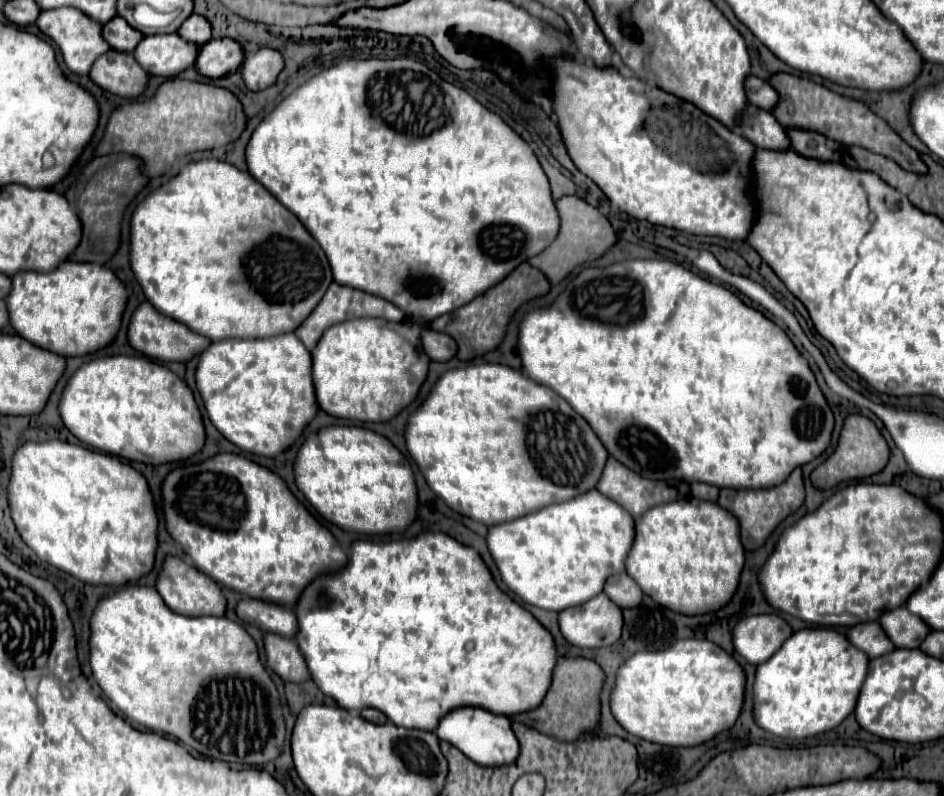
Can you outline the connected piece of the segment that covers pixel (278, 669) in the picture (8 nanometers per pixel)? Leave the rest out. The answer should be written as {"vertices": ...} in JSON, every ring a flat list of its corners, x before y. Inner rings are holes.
{"vertices":[[264,632,264,652,268,668,272,668,282,680,304,682,310,678,306,662,292,638]]}

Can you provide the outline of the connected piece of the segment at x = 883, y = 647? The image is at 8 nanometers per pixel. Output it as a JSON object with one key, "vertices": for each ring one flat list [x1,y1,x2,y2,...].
{"vertices":[[862,622,858,626,852,626,846,632,846,638,850,644,854,644,858,650,862,650,868,658,878,658,890,650,894,650,894,644,884,634,878,622]]}

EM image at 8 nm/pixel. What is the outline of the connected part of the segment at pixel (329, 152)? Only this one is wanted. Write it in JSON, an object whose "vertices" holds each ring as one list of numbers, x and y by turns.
{"vertices":[[410,58,384,62,344,60,320,70,262,118,248,140,246,166,250,176,272,196,276,196,304,224,314,240,320,242,320,248,324,250,332,276,338,284,354,286,362,292,394,302,412,322,430,322,432,318,452,312,474,300,478,294,482,294,482,290,486,290,486,286,494,286,502,274,508,274,514,266,518,266,518,262,526,262,530,256,536,256,542,248,546,248,558,232,558,212,554,210,550,184,532,148,498,114,484,108,466,90,440,80,436,72]]}

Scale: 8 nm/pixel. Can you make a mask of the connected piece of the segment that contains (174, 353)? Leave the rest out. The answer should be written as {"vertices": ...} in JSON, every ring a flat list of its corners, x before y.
{"vertices":[[142,302,134,310,134,314,130,318,130,324,128,324,126,336,128,336,128,342,134,350,142,352,148,358,164,360,164,362,186,362,192,356,200,354,200,350,204,350,210,344,208,338,204,338,204,336,192,332,190,328,186,328,184,324,160,314,150,302]]}

